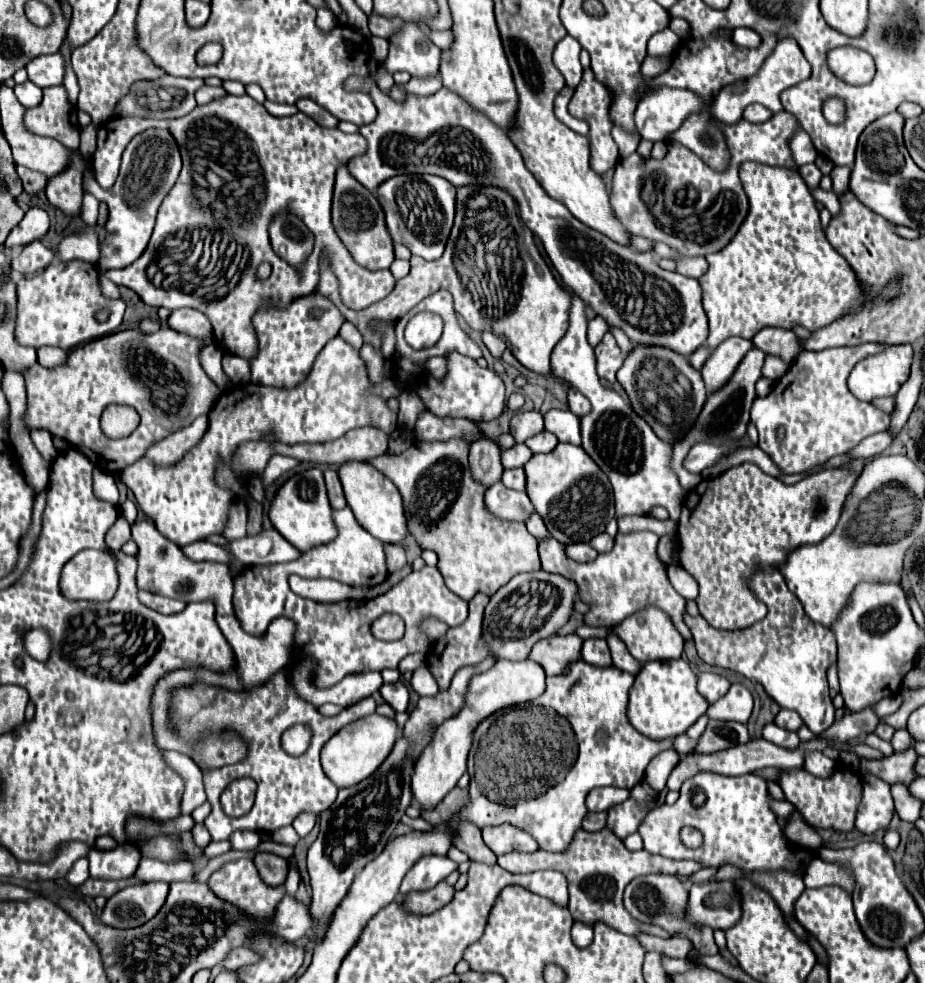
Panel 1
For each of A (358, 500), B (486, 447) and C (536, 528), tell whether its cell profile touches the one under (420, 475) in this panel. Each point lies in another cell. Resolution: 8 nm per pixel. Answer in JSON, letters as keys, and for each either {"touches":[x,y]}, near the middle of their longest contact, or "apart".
{"A":{"touches":[397,489]},"B":{"touches":[471,470]},"C":{"touches":[530,533]}}

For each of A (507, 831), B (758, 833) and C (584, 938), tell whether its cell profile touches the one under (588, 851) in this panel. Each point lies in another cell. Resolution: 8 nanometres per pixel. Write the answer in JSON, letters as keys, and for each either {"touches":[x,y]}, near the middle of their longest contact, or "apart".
{"A":{"touches":[518,851]},"B":{"touches":[674,858]},"C":{"touches":[584,922]}}

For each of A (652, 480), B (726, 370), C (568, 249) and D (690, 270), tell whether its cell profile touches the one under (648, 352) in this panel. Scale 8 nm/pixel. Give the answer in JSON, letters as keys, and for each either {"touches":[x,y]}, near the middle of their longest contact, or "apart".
{"A":{"touches":[647,424]},"B":{"touches":[704,382]},"C":{"touches":[662,346]},"D":"apart"}

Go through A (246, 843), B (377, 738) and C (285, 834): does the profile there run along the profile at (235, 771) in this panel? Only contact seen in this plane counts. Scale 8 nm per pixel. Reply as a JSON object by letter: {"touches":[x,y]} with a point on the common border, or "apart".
{"A":{"touches":[247,829]},"B":{"touches":[329,739]},"C":{"touches":[280,827]}}

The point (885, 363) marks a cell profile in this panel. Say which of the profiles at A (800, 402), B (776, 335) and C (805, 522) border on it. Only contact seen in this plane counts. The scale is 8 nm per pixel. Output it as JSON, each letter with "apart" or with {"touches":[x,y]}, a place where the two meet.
{"A":{"touches":[851,371]},"B":"apart","C":"apart"}

